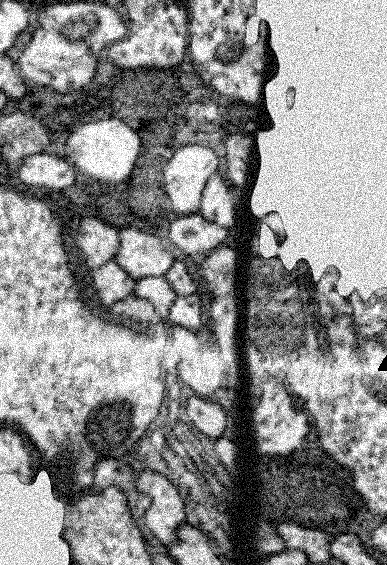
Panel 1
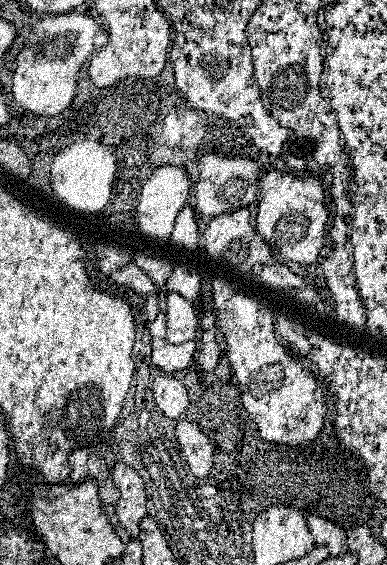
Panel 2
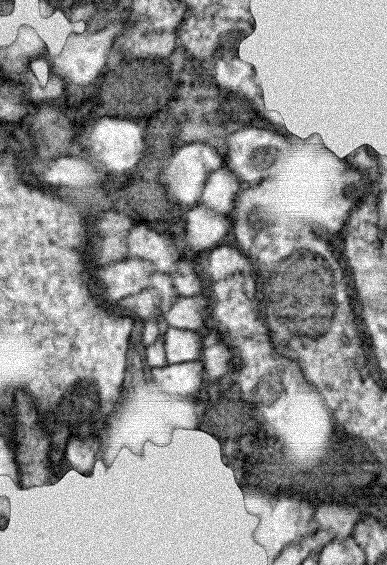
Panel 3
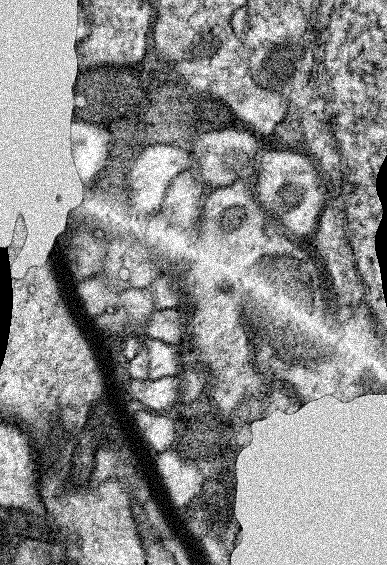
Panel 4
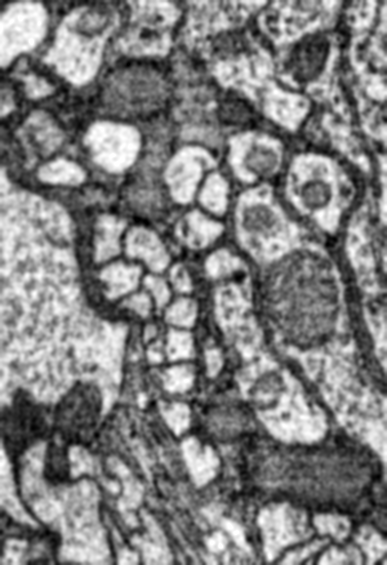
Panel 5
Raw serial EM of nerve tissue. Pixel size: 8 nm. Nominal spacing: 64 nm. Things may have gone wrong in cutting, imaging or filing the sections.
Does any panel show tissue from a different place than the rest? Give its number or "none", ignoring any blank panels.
none

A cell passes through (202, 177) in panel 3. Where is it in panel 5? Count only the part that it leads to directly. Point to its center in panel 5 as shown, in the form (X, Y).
(183, 175)

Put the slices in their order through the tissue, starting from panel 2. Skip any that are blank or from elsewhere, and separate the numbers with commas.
2, 1, 4, 5, 3

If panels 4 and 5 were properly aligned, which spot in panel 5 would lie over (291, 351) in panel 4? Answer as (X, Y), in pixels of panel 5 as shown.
(296, 340)

